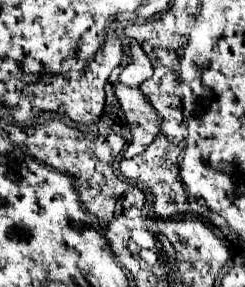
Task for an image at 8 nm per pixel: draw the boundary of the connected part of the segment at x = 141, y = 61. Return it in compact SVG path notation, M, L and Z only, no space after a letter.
M130 42L130 62L126 64L126 68L120 72L118 82L130 88L138 88L144 80L148 80L152 76L152 64L150 58L144 54L144 50L140 48L138 42Z

